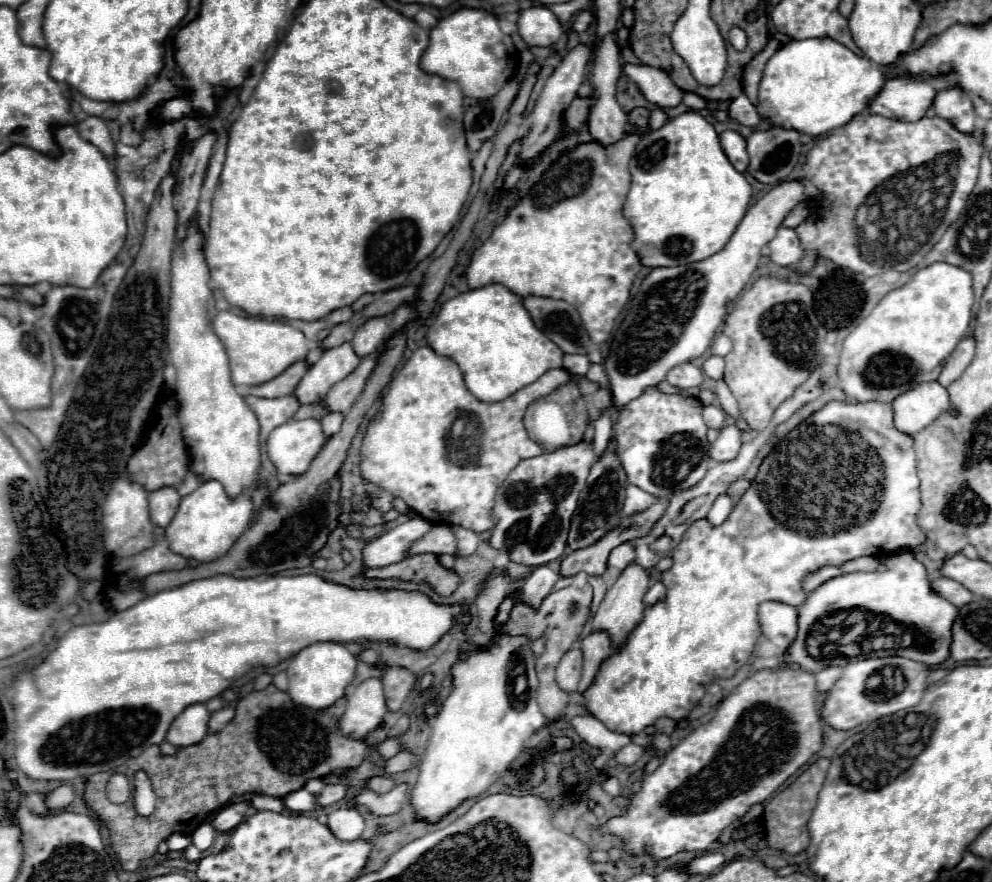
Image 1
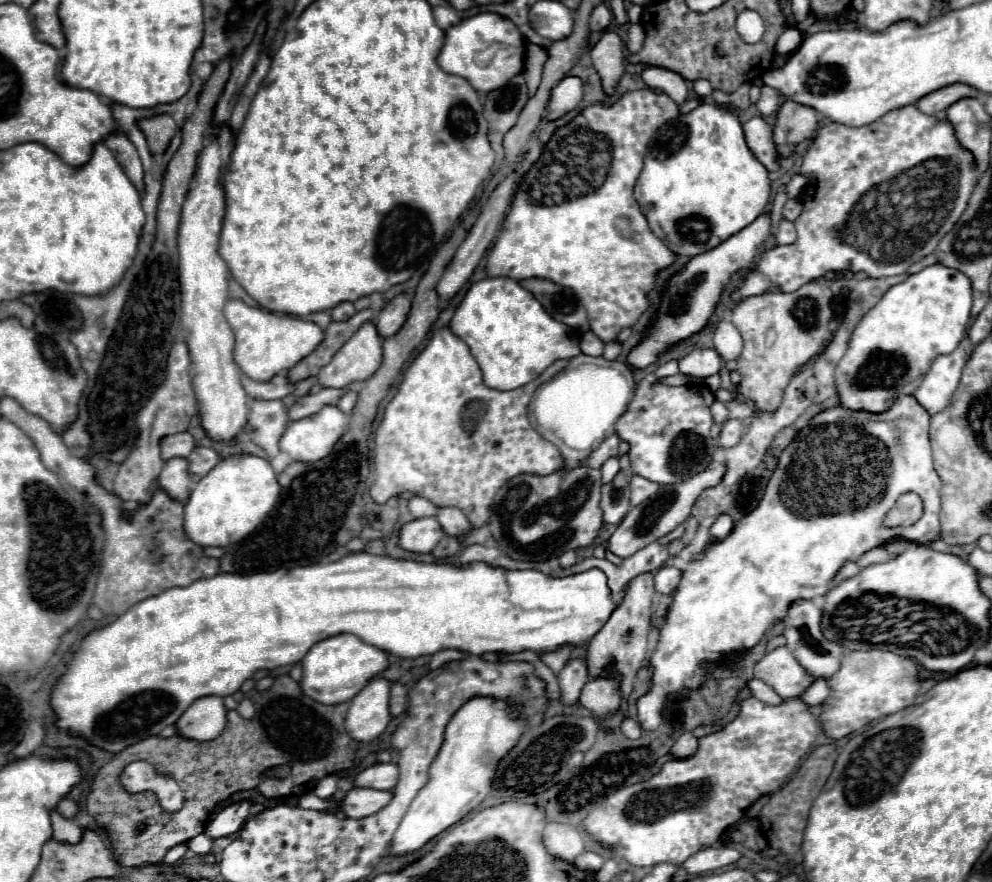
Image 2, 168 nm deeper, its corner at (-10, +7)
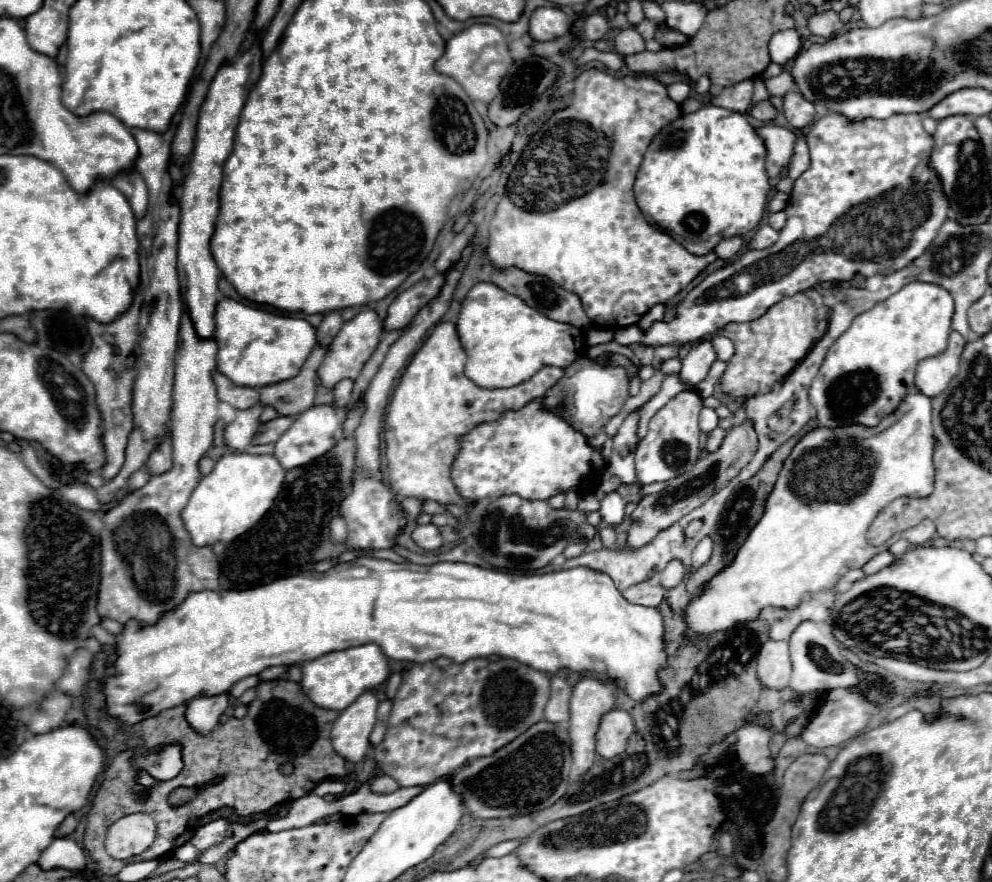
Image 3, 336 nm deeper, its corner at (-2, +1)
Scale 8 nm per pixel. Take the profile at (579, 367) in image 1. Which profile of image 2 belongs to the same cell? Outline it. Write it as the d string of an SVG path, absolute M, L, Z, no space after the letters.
M588 331L588 333L584 333L584 335L582 335L580 349L582 349L582 353L584 353L584 355L600 357L600 355L602 355L602 351L604 351L604 343L602 343L602 341L592 333L592 331Z

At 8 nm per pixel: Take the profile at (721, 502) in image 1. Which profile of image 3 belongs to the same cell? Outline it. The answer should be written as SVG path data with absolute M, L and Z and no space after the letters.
M706 537L706 539L702 539L702 541L698 543L698 547L694 549L690 569L692 569L692 571L700 569L700 567L710 559L710 555L712 555L712 539L710 539L710 537Z

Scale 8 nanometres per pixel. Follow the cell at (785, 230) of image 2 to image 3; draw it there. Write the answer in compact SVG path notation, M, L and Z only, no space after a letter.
M762 225L748 243L748 249L766 249L776 241L778 241L778 231L774 231L770 225Z

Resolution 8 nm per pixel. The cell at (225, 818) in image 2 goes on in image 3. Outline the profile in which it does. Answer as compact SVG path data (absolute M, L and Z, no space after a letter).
M224 819L210 821L210 823L206 823L206 825L202 825L202 827L196 829L196 833L190 839L190 843L194 847L198 847L200 851L204 851L204 849L208 849L212 845L222 843L224 837L226 837L226 829L228 829L228 821L224 821Z

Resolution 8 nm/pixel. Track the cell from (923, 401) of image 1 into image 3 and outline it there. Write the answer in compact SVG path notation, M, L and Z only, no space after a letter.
M952 331L948 339L948 347L942 355L928 357L918 363L916 389L928 397L940 395L948 387L952 377L958 373L960 355L962 355L964 345L966 345L966 339L960 333Z

